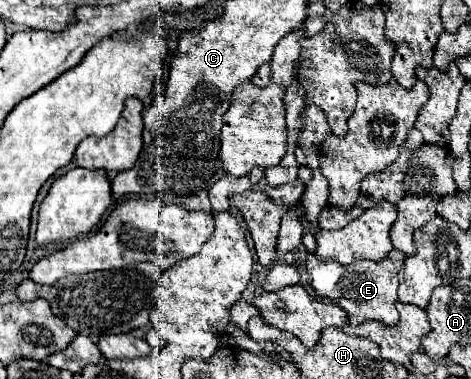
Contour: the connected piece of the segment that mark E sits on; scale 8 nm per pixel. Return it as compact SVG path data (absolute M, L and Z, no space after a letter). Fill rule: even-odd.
M392 249L384 259L380 261L368 261L368 259L356 259L352 265L340 265L334 261L320 261L314 257L314 253L308 253L306 259L306 275L308 283L316 291L316 295L332 297L338 307L342 307L348 313L348 319L352 325L358 325L360 321L380 321L384 325L396 325L398 313L396 313L396 289L398 289L398 271L404 263L404 253L398 249Z

